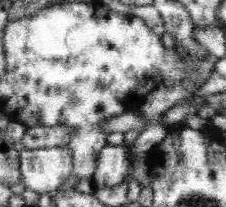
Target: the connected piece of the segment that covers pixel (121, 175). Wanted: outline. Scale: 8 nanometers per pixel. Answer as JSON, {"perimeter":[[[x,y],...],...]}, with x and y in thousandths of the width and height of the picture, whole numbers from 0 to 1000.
{"perimeter":[[[478,700],[442,734],[416,889],[425,908],[491,908],[571,860],[575,778],[566,720]]]}

